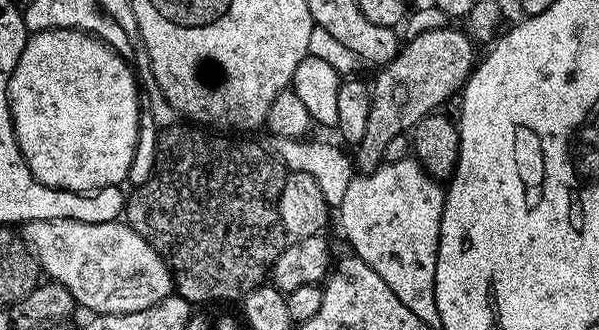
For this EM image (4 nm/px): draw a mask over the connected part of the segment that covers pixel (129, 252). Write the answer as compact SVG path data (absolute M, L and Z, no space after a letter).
M30 220L23 225L24 241L32 249L36 260L40 264L43 275L49 281L56 281L66 288L73 296L75 303L82 309L89 308L89 313L126 314L146 310L167 296L173 295L172 271L168 264L142 238L142 234L135 232L126 222L74 222L73 220Z

